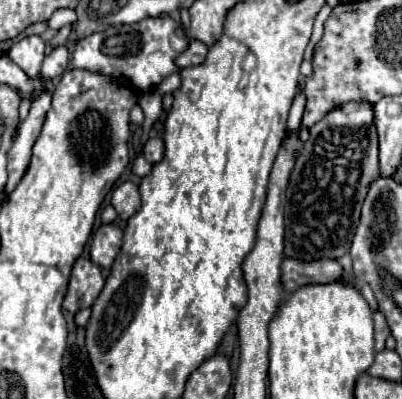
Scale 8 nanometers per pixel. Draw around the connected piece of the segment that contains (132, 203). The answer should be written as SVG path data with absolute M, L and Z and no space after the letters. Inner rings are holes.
M125 181L113 189L111 205L119 213L121 219L129 219L133 213L139 211L141 199L139 199L139 187L131 181Z

